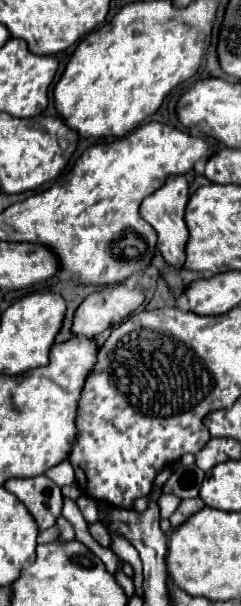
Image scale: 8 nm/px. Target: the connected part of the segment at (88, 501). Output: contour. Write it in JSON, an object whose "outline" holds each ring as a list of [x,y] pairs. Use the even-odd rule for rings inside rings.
{"outline":[[[80,495],[80,497],[76,499],[76,503],[78,503],[80,513],[84,515],[86,523],[88,523],[88,525],[94,525],[94,523],[98,521],[98,513],[96,513],[96,501],[92,501],[92,497],[88,497],[88,495]]]}

